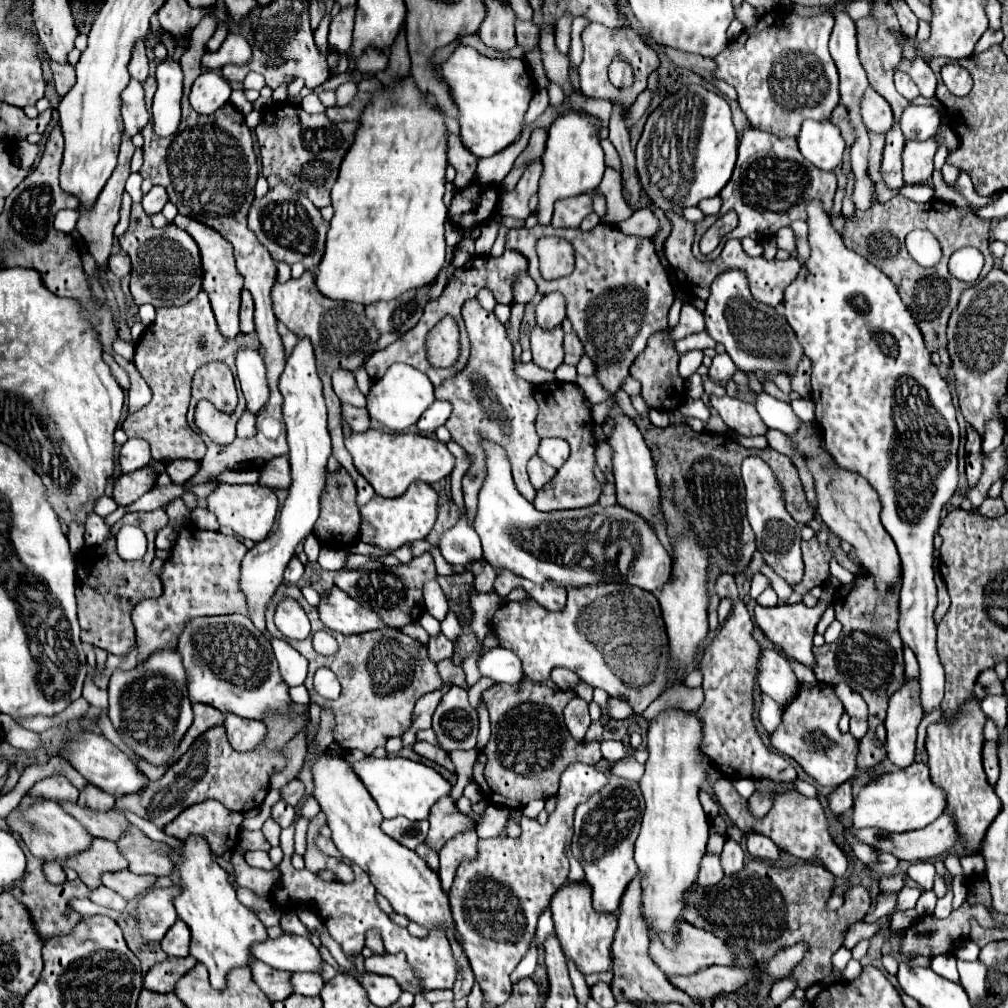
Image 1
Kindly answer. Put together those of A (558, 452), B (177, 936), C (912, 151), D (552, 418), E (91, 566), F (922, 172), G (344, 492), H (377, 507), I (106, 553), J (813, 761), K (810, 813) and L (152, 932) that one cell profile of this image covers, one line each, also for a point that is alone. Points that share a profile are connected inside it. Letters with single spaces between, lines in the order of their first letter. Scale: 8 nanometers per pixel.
A
B
C F
D
E I
G
H
J
K
L

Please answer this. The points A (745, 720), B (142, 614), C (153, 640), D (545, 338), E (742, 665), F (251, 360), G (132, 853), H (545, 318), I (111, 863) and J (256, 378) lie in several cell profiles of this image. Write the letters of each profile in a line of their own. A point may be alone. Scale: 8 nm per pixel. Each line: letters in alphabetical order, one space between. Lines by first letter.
A E
B C
D
F J
G
H
I

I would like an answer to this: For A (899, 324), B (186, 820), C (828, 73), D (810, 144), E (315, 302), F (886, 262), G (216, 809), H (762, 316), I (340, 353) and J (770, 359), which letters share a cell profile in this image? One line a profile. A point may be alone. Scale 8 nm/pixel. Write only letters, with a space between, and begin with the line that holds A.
A
B G
C
D
E I
F
H J

